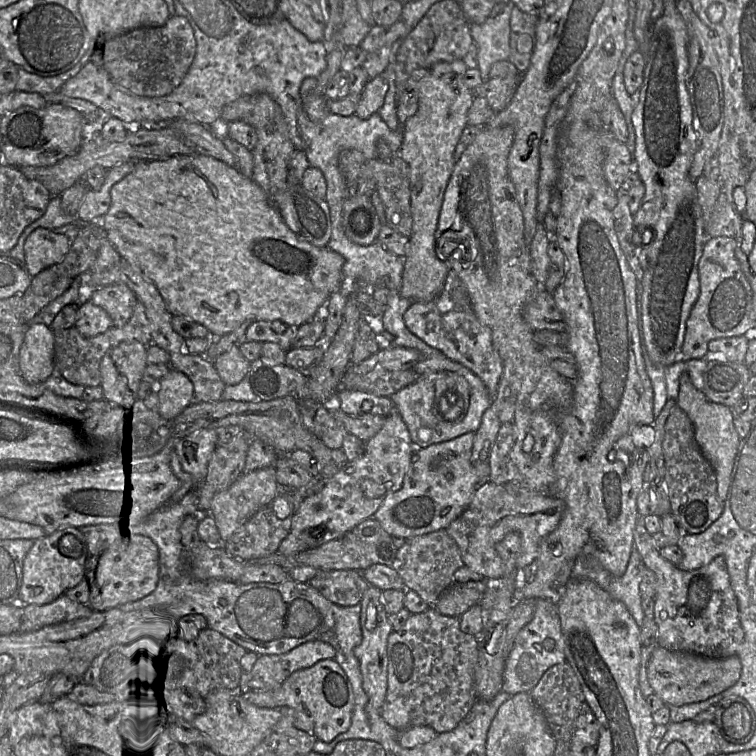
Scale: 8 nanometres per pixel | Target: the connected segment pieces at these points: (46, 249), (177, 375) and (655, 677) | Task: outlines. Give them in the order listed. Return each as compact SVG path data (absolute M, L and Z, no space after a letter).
M46 228L35 229L24 242L24 267L27 273L34 277L45 268L61 262L70 246L65 235Z
M170 368L156 387L159 397L157 412L165 419L177 417L194 402L194 386L182 372Z
M656 646L647 666L647 678L667 706L683 706L709 699L737 683L742 664L737 655L727 658L709 658L691 652L675 651Z

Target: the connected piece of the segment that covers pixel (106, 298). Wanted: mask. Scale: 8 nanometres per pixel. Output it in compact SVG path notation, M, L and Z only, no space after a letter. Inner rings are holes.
M123 283L111 284L92 291L90 301L103 308L110 316L113 327L123 327L131 318L137 297Z

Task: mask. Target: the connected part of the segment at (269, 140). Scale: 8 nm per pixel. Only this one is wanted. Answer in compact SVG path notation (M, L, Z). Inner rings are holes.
M266 93L245 95L224 106L221 118L228 122L241 120L255 128L258 141L252 150L254 167L251 179L263 189L274 204L274 195L288 185L287 165L296 150L280 105Z

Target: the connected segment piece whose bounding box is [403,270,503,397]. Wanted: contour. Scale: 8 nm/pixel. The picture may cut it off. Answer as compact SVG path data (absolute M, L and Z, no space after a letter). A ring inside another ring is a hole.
M449 270L443 289L429 302L414 302L404 313L403 320L411 333L425 344L442 352L477 375L493 397L502 374L502 361L496 352L491 329L479 322L468 293L457 274Z

